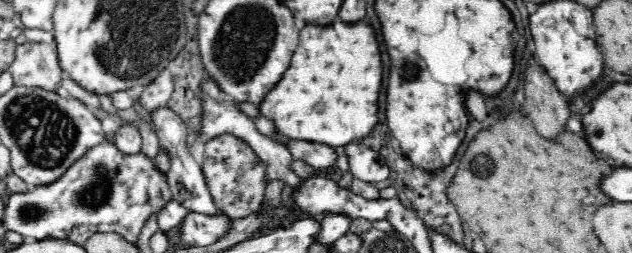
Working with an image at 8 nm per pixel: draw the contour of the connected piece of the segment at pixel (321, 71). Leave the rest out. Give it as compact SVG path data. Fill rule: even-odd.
M369 25L304 27L292 59L277 87L273 86L257 103L259 115L269 120L281 143L307 141L345 147L373 131L383 69L375 33Z

